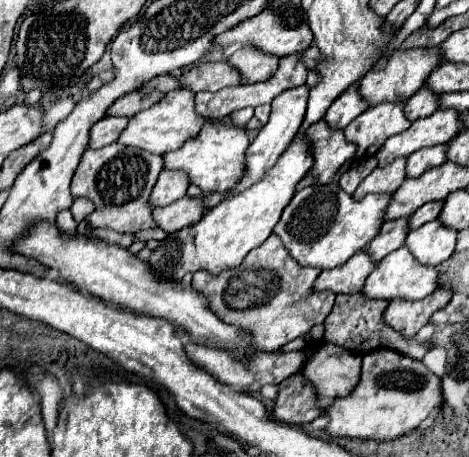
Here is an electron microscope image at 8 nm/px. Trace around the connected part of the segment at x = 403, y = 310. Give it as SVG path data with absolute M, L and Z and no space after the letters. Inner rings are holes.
M436 288L428 298L414 302L396 298L390 302L388 310L384 312L384 320L388 326L398 330L406 338L412 338L424 324L428 324L430 316L436 310L444 308L450 302L450 298L452 294L446 288Z

